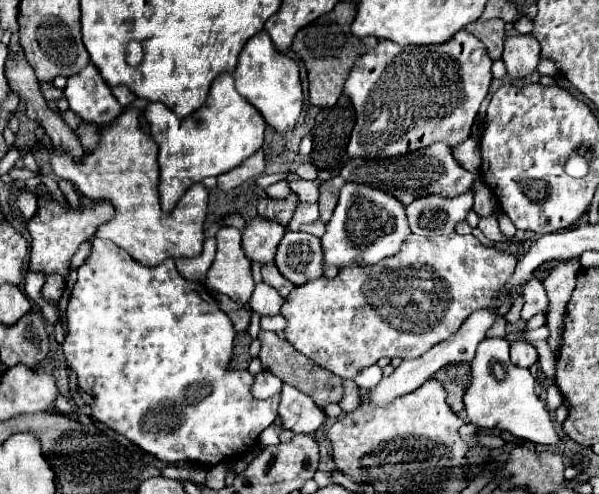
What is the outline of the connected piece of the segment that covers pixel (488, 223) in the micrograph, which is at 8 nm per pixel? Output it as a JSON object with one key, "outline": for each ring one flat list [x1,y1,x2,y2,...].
{"outline":[[496,215,482,217,480,223,478,223,478,229,480,229,490,241,514,241,514,239,504,237,504,233,500,233,500,227,496,225]]}

